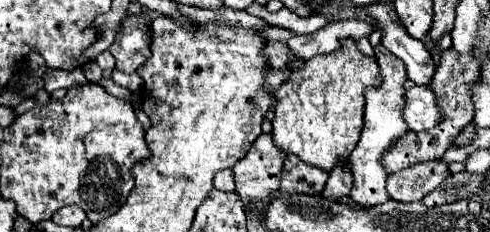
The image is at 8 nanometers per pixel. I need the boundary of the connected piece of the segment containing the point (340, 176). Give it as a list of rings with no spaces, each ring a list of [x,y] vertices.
[[[349,165],[343,167],[337,167],[331,175],[329,175],[329,181],[323,189],[323,195],[325,197],[331,197],[331,199],[341,199],[341,197],[347,197],[349,191],[351,191],[351,183],[353,183],[353,177],[349,173]]]

